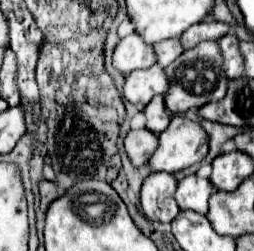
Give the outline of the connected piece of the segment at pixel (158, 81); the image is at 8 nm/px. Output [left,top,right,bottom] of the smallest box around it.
[124,64,168,108]

